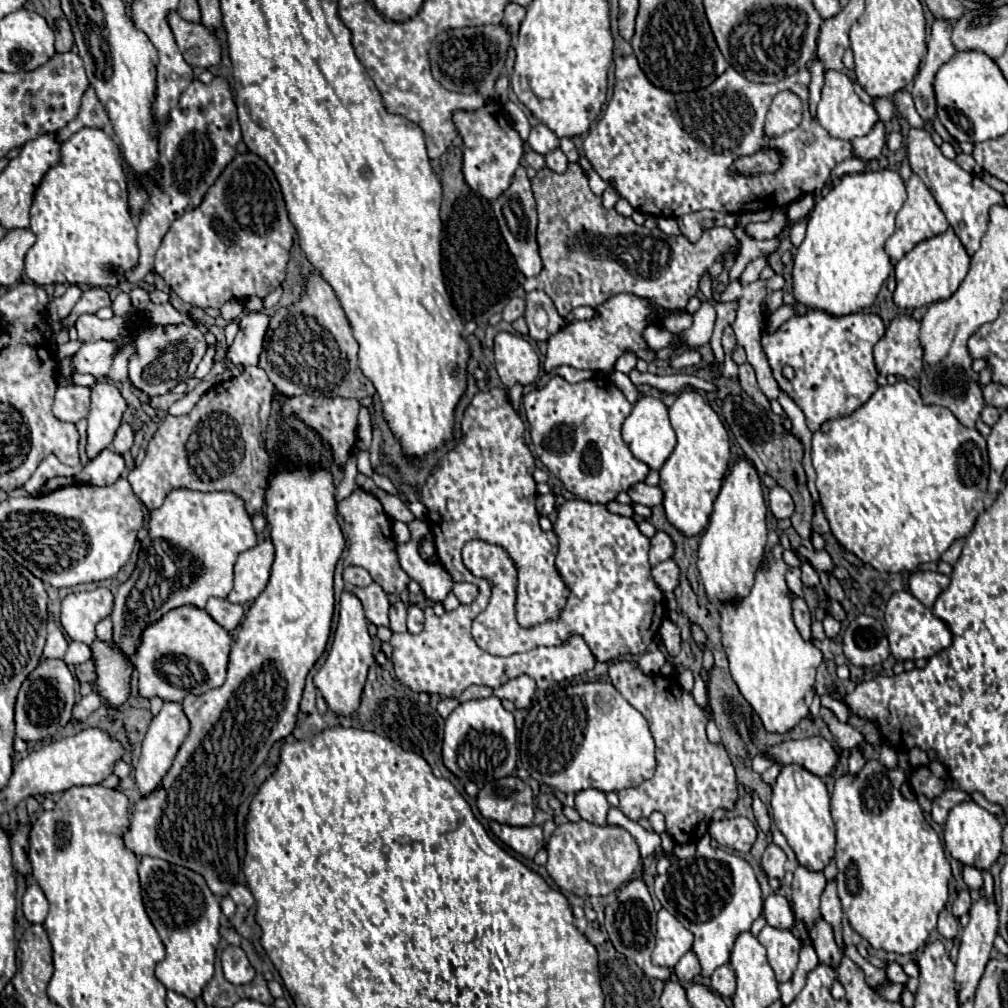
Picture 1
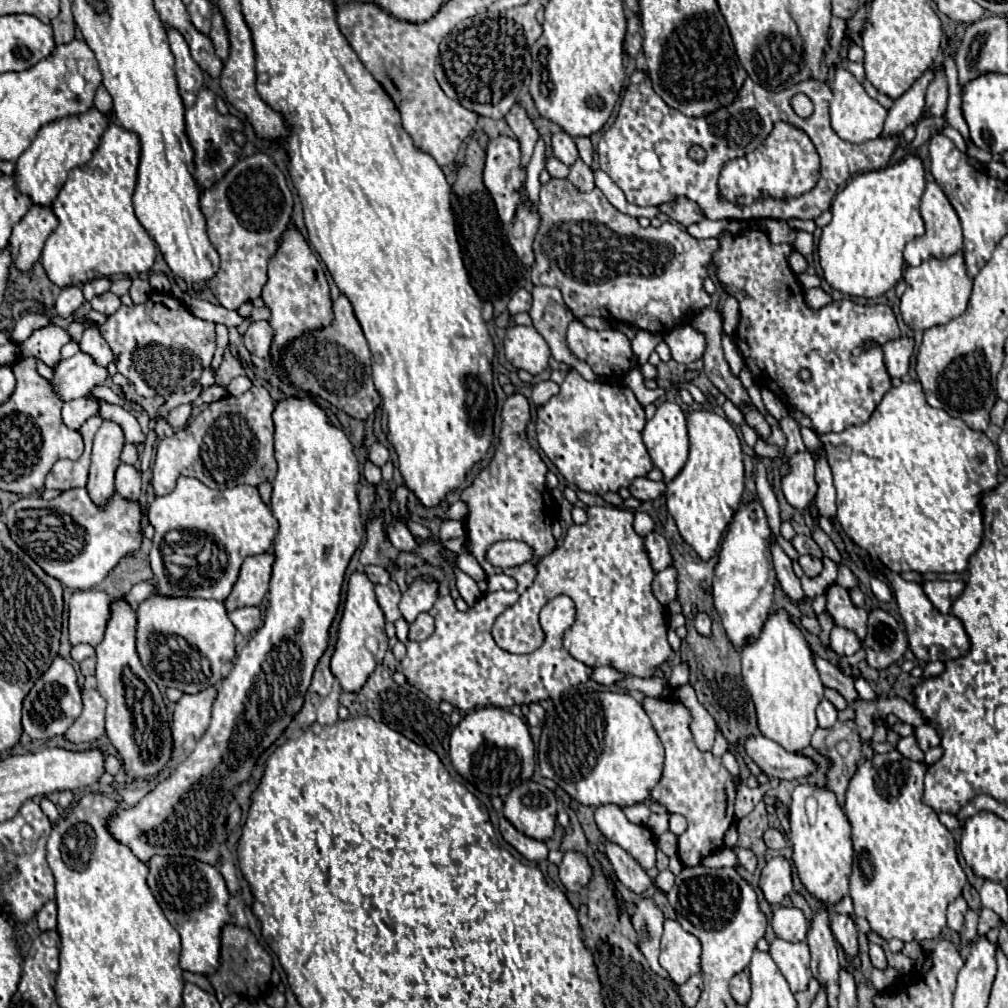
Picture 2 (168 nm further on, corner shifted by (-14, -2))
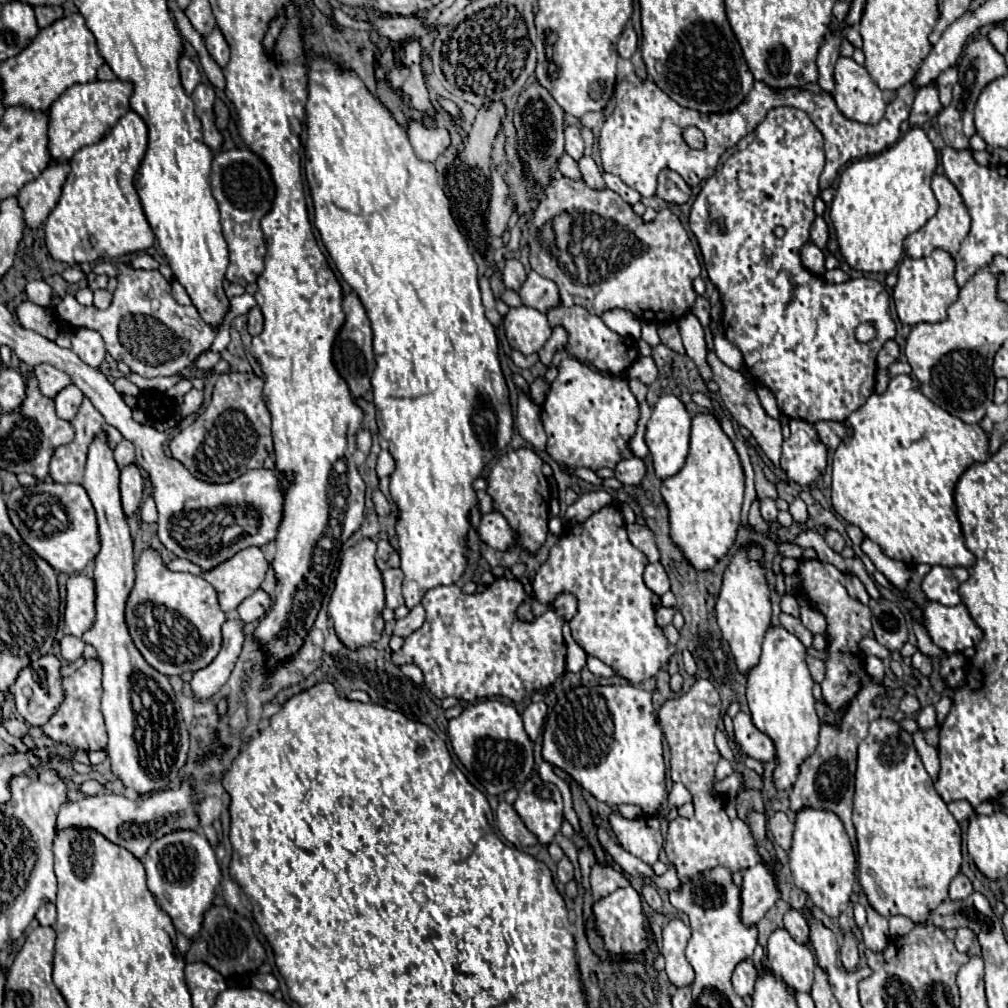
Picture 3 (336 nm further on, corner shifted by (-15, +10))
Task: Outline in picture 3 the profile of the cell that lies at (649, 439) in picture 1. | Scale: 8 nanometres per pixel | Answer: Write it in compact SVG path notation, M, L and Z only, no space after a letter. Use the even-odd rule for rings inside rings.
M671 394L661 396L653 408L653 414L647 422L647 432L645 432L645 442L659 480L669 478L683 468L685 458L689 454L689 432L691 432L691 416L687 414L683 402Z

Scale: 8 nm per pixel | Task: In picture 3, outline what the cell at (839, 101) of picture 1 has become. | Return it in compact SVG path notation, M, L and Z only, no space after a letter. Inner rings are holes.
M839 56L835 64L833 98L847 118L861 124L877 124L883 118L887 106L883 92L871 80L865 66L845 56Z

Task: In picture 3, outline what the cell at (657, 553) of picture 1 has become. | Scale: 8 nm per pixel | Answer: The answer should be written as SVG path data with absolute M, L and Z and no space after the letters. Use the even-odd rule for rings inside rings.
M627 524L627 526L629 526L627 534L629 534L631 544L637 550L641 550L649 562L659 562L659 552L653 540L653 532L647 526L639 526L639 524Z

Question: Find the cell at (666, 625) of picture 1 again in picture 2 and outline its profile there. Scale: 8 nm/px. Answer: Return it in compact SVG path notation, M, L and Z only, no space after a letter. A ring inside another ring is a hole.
M680 662L676 668L672 668L672 676L670 676L670 686L678 688L682 684L686 684L690 678L690 668L686 662Z

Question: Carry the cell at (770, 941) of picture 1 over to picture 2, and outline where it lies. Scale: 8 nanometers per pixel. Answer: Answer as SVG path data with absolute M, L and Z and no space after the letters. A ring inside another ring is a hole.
M776 938L770 944L770 956L784 974L792 992L806 990L810 980L810 952L806 942L786 942Z

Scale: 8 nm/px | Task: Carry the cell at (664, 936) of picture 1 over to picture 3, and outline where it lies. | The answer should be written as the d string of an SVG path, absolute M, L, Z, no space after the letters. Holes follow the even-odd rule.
M677 918L663 928L661 954L665 958L665 972L669 976L669 982L677 988L689 986L695 978L695 972L685 958L685 948L689 938L691 938L691 928Z

